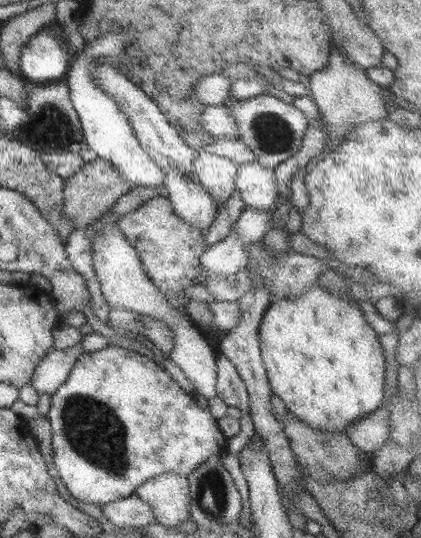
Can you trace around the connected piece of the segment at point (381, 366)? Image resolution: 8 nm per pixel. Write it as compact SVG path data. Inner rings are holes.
M316 283L316 286L310 286L308 290L304 291L302 296L288 298L288 300L274 301L263 315L259 327L261 357L264 362L267 377L269 378L269 384L271 385L271 393L278 395L278 397L284 401L284 405L286 405L289 413L292 413L295 419L307 423L312 429L337 431L337 433L346 432L347 427L354 425L365 415L376 411L384 403L386 361L384 350L379 342L379 336L380 335L370 327L370 324L366 322L366 318L364 318L357 301L354 301L353 297L340 298L338 296L332 296L332 294L328 294L324 288L320 288L319 283Z

